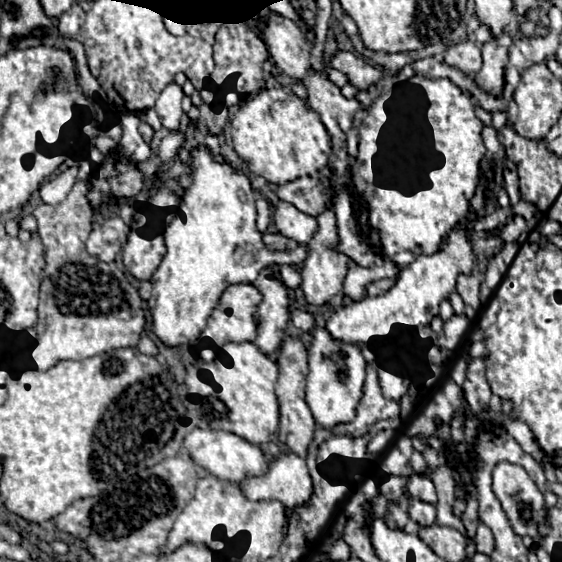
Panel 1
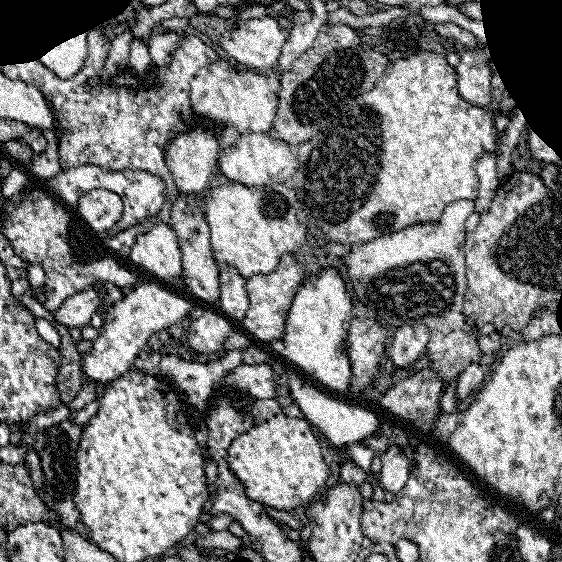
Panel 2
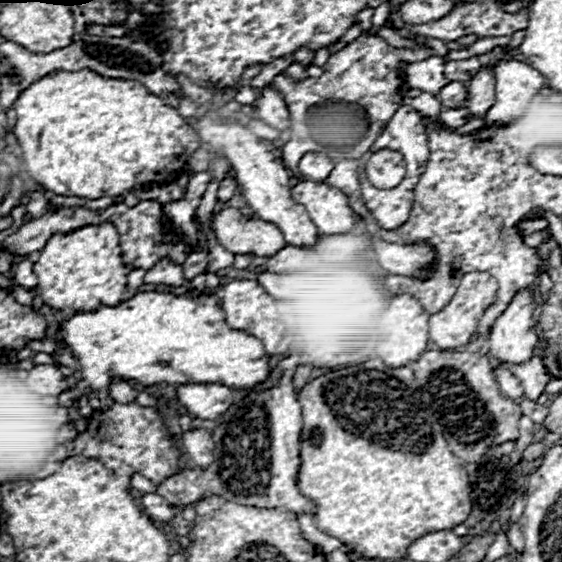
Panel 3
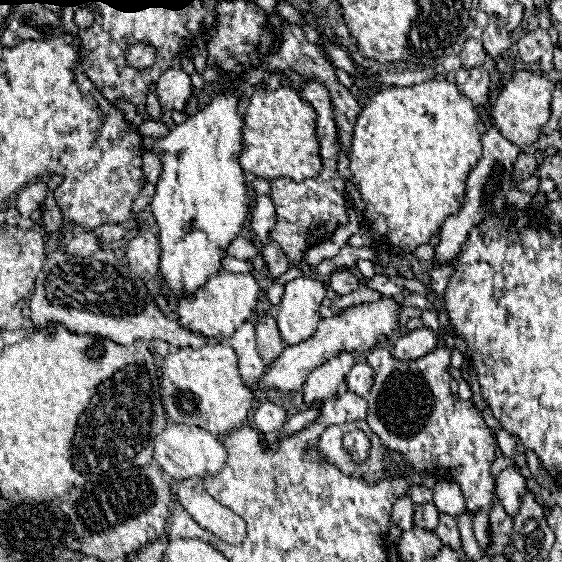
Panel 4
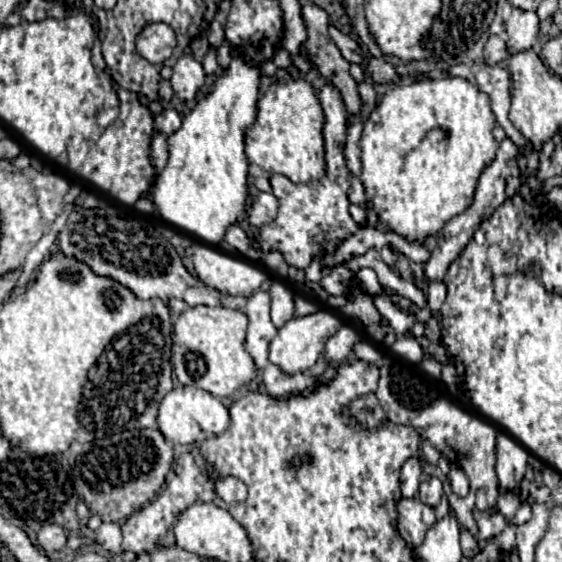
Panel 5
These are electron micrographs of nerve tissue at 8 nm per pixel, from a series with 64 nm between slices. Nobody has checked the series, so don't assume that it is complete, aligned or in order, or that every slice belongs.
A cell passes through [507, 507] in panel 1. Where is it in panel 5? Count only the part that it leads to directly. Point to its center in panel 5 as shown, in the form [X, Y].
[513, 453]

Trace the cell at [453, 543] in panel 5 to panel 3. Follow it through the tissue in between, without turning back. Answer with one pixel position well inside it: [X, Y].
[516, 82]

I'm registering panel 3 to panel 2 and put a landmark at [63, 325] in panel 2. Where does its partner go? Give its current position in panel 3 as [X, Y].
[257, 84]

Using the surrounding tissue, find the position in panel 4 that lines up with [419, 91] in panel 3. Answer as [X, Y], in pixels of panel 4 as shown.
[432, 486]

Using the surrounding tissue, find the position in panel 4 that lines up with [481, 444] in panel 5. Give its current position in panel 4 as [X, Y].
[473, 465]

